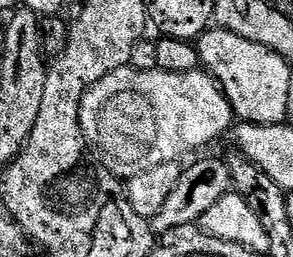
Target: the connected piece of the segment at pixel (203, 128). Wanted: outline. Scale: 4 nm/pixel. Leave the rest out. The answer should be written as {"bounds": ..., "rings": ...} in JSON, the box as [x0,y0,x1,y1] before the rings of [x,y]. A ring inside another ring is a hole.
{"bounds":[81,66,235,174],"rings":[[[156,66],[133,67],[120,68],[95,82],[95,86],[89,89],[91,98],[83,98],[81,106],[83,114],[105,112],[105,136],[101,134],[99,140],[105,140],[107,152],[121,156],[121,161],[130,173],[138,174],[151,167],[172,165],[172,160],[177,160],[196,148],[207,147],[212,140],[219,139],[232,124],[235,124],[233,107],[229,105],[229,99],[208,72],[165,72]]]}

